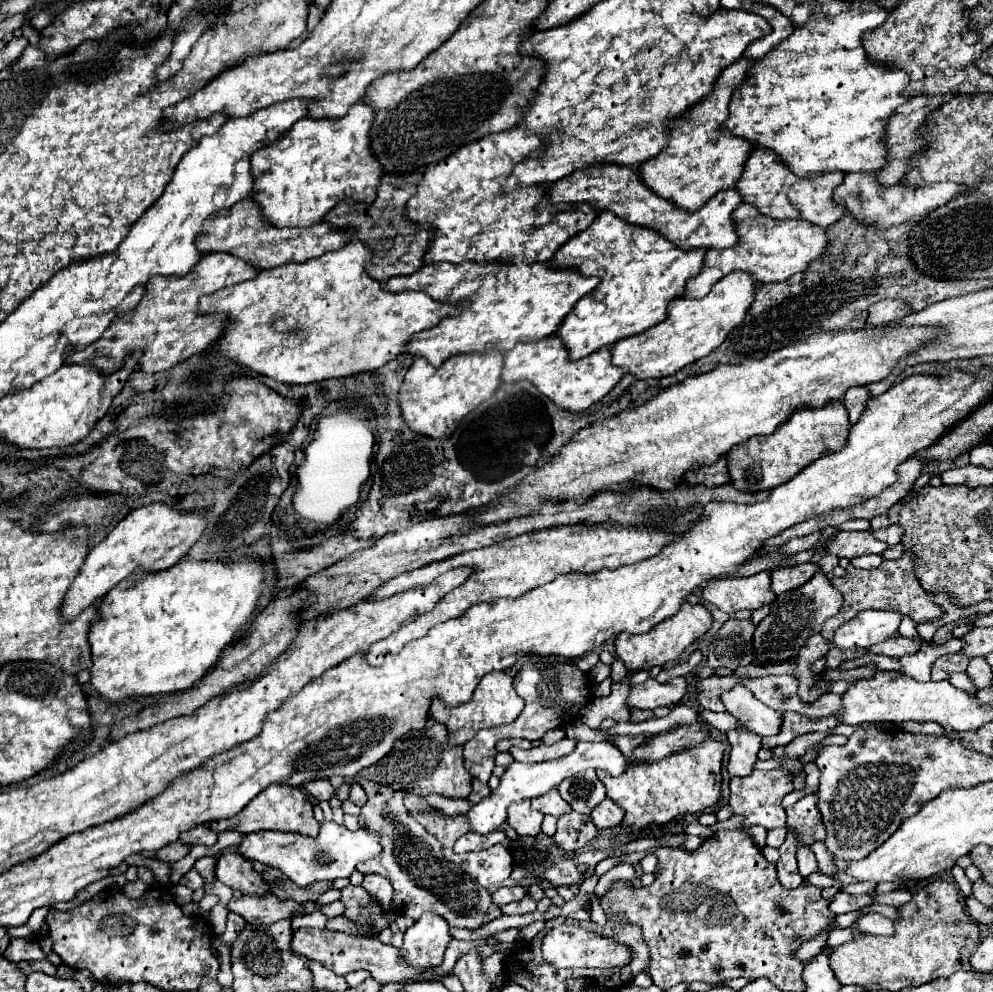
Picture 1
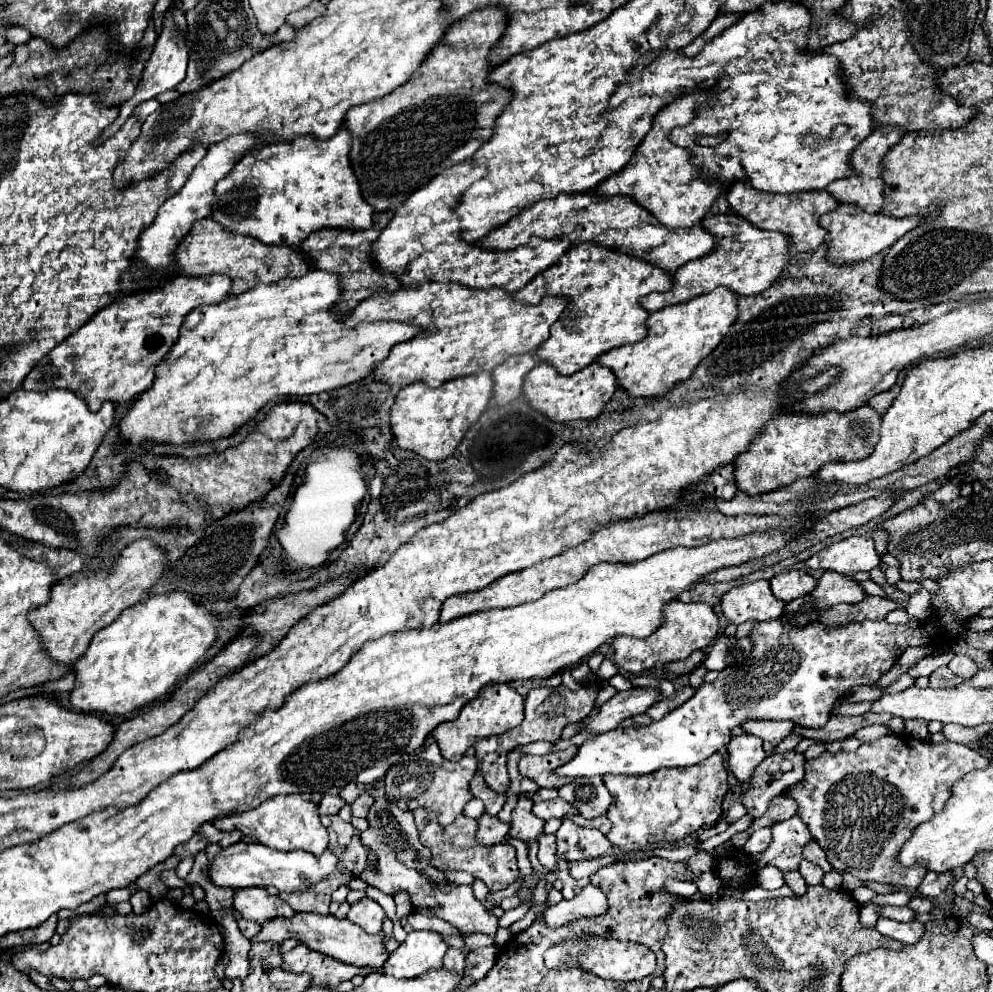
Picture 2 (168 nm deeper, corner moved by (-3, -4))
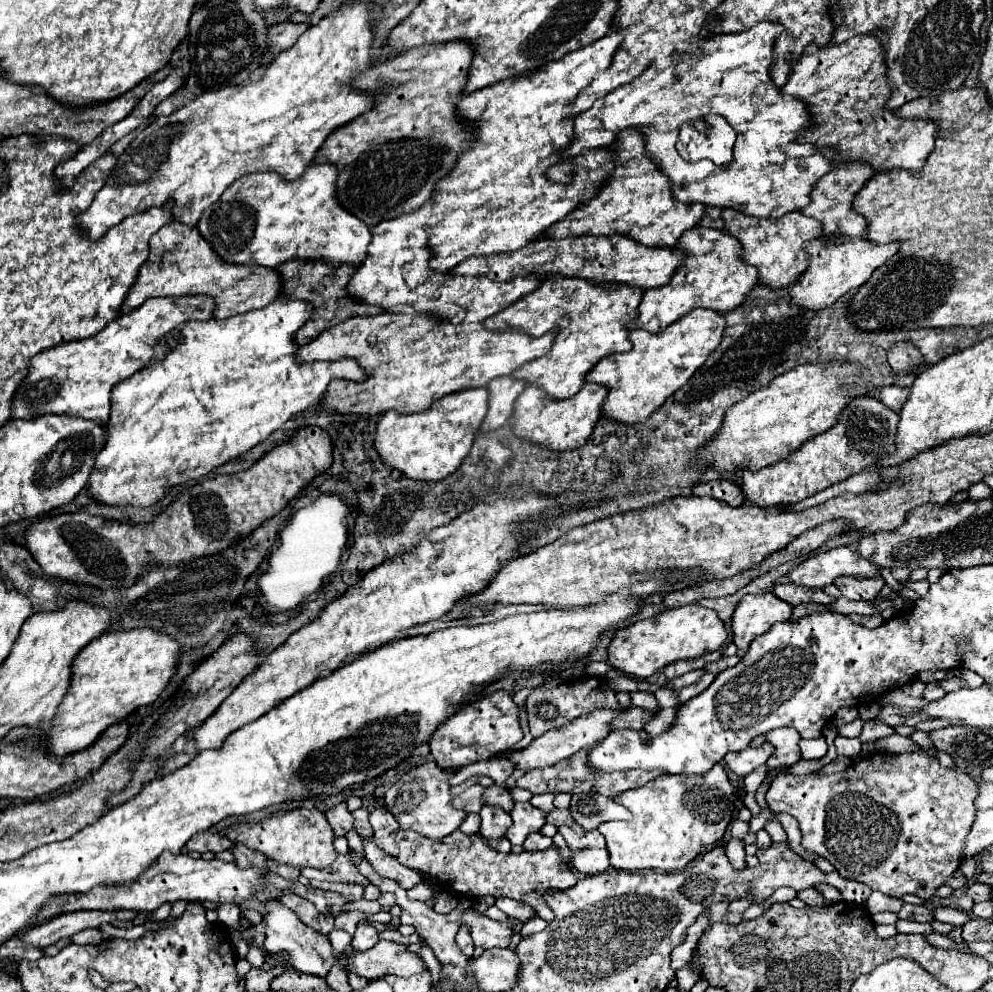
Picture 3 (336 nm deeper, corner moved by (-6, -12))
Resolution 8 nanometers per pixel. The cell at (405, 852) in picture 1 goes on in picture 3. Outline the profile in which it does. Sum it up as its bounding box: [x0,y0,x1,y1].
[461,907,513,949]

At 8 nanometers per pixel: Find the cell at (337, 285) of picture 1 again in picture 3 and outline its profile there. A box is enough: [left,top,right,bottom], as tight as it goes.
[87,297,367,507]

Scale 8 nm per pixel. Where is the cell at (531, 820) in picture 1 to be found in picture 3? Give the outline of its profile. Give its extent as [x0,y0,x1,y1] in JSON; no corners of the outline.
[507,803,545,845]

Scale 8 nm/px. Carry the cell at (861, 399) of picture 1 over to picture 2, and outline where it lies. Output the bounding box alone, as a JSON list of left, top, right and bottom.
[868,389,894,415]

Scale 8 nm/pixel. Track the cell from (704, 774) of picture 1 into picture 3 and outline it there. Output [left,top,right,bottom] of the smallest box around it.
[599,763,733,871]

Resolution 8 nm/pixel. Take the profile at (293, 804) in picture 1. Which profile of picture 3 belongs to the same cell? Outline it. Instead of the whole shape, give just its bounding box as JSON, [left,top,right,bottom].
[225,809,337,867]

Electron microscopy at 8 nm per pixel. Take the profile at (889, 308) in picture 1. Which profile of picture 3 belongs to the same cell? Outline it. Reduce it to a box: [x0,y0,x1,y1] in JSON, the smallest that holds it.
[887,341,923,375]

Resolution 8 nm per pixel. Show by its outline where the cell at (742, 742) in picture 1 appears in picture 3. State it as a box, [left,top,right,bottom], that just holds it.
[725,743,773,777]

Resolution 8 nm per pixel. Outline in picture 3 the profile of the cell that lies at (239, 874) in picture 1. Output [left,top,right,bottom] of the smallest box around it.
[263,899,333,975]

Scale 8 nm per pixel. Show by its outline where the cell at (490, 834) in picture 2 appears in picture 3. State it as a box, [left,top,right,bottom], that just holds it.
[479,807,513,841]

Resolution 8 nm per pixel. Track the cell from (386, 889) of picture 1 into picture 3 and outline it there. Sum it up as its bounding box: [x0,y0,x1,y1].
[351,919,379,951]

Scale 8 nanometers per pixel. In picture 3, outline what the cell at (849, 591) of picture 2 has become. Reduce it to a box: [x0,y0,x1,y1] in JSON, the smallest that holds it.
[835,577,885,601]

